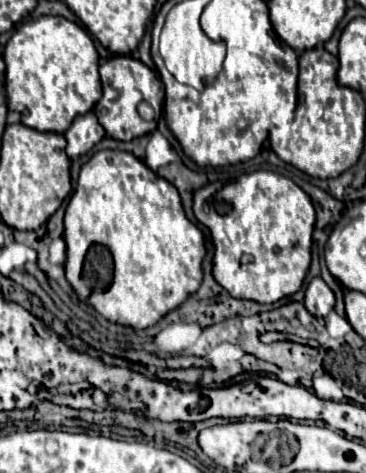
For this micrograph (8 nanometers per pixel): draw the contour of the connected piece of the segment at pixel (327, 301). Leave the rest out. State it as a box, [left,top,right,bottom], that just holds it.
[303,277,335,319]

